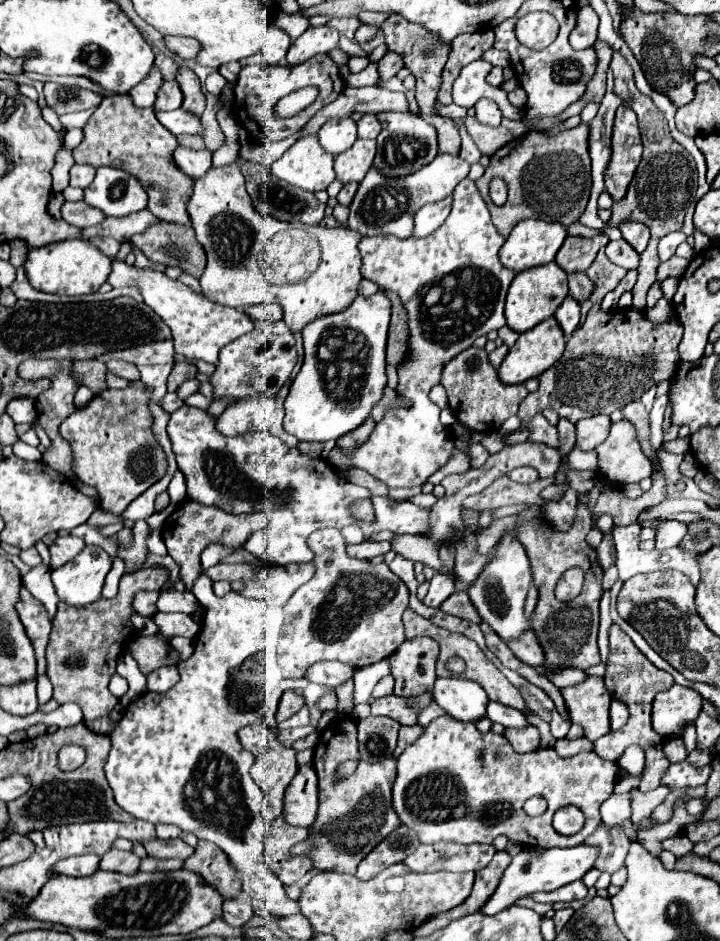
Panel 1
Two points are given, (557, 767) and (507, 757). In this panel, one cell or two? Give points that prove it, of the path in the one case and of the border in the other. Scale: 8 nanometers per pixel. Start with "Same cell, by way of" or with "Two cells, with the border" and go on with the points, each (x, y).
Same cell, by way of (530, 767)

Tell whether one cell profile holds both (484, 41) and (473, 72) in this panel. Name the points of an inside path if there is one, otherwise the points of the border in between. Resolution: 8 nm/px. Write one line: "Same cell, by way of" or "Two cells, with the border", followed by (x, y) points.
Two cells, with the border (453, 102), (453, 84), (454, 81), (458, 78), (460, 71), (466, 65), (468, 65), (468, 63), (471, 63), (472, 61), (481, 60)

